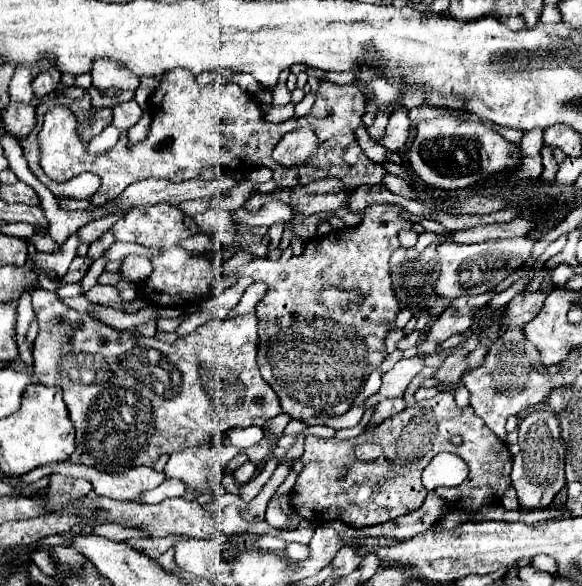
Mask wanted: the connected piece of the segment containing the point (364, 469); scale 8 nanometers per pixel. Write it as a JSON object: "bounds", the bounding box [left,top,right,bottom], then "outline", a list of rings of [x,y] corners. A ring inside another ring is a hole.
{"bounds":[292,390,512,528],"outline":[[[442,390],[432,400],[416,402],[412,408],[392,416],[392,420],[380,424],[376,432],[366,430],[352,440],[324,440],[308,436],[302,456],[304,470],[298,474],[298,480],[292,488],[294,512],[312,526],[324,524],[328,520],[342,520],[352,528],[372,526],[394,520],[402,514],[410,514],[426,500],[427,489],[422,484],[421,474],[430,460],[440,452],[458,452],[458,456],[468,462],[470,474],[462,486],[438,487],[438,497],[446,500],[446,513],[438,517],[438,522],[454,510],[478,512],[482,506],[498,504],[504,498],[504,492],[512,486],[512,454],[508,444],[490,432],[484,420],[476,416],[470,406],[464,410],[458,408],[452,390]],[[454,434],[462,436],[462,446],[450,444]],[[352,442],[380,444],[382,454],[374,462],[358,464]]]}

